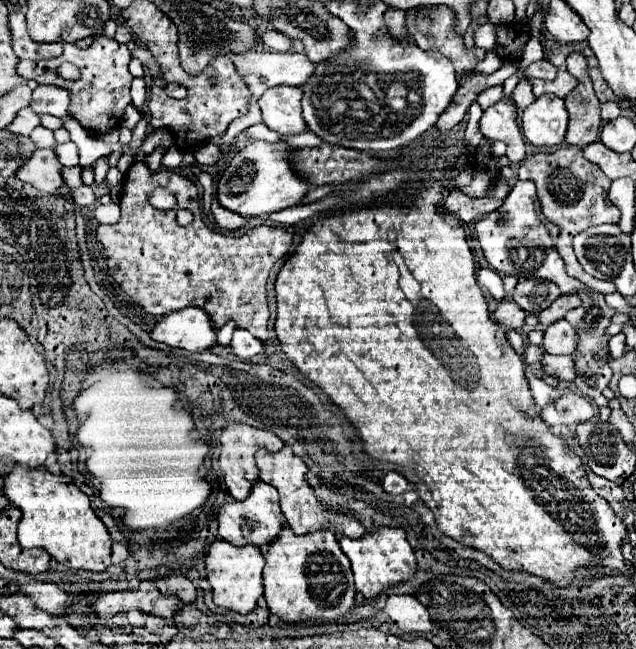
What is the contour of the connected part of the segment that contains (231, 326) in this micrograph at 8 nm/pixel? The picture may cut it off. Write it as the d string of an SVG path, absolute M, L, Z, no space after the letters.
M235 321L225 323L225 325L217 331L217 343L219 343L219 345L229 345L229 341L231 341L231 337L233 337L233 331L235 331Z

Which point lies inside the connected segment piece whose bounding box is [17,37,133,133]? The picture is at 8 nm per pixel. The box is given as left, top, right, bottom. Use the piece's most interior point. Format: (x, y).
(98, 97)

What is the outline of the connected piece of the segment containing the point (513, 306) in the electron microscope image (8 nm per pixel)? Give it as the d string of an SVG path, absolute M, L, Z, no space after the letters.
M505 297L505 301L497 303L493 317L497 323L501 323L507 329L519 329L523 327L527 313L515 301L511 301L511 297Z

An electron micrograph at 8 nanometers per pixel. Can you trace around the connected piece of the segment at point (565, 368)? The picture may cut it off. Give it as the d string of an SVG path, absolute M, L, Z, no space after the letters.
M545 355L543 357L543 367L551 375L557 375L557 379L573 383L577 379L577 371L573 365L571 355Z

